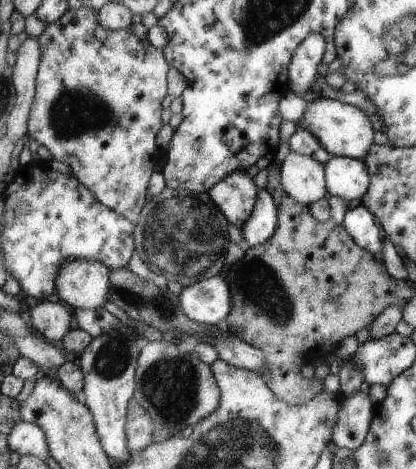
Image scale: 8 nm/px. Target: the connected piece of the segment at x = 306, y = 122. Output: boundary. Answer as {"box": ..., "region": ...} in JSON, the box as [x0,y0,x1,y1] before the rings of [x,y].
{"box":[295,96,373,159],"region":[[[314,96],[308,101],[306,109],[295,125],[307,129],[330,155],[336,157],[360,159],[365,156],[369,145],[372,144],[373,128],[365,114],[357,107],[343,104],[335,99]]]}

